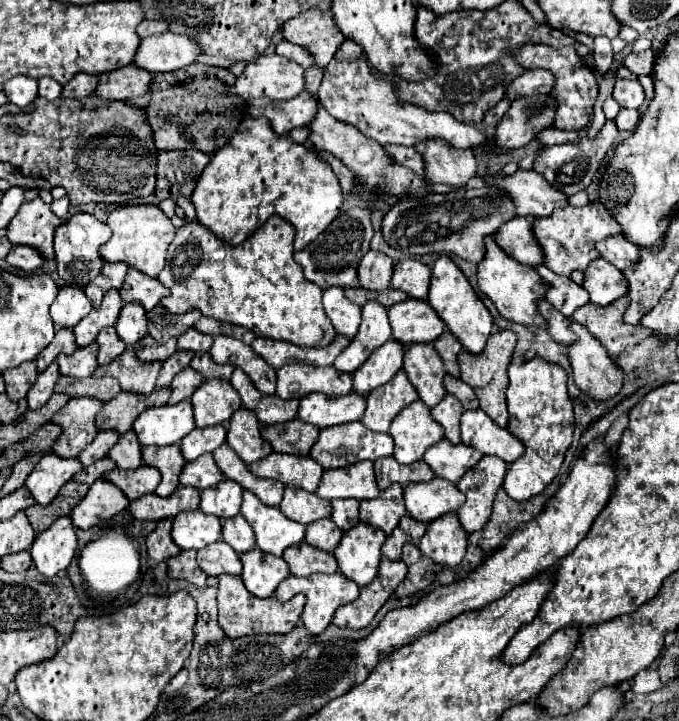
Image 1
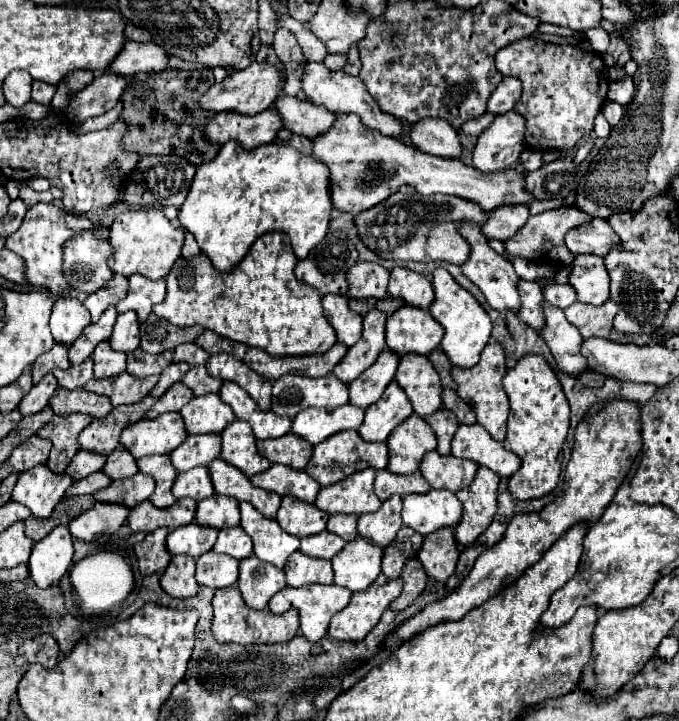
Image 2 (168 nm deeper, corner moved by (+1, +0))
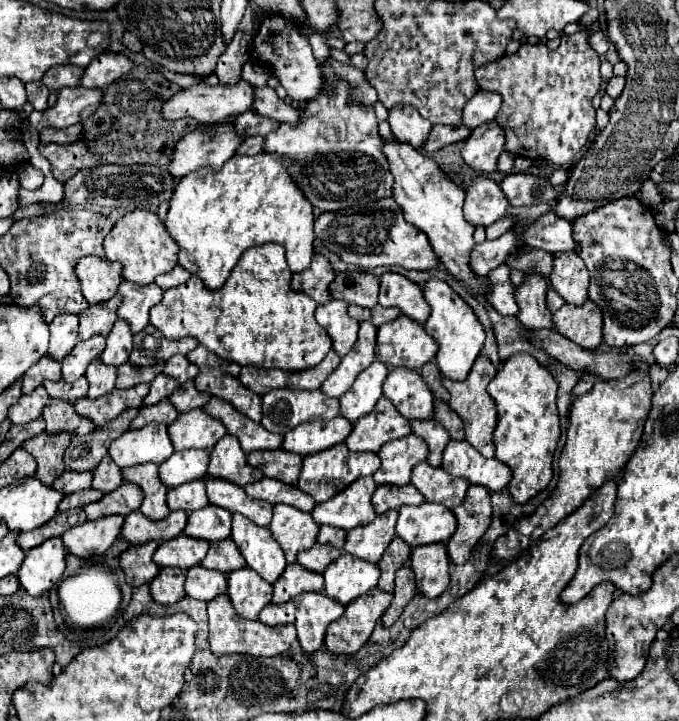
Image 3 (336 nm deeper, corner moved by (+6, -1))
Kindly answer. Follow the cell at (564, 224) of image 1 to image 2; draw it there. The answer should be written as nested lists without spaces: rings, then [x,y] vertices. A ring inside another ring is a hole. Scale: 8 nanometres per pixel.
[[[563,206],[557,210],[547,210],[547,212],[541,212],[537,216],[531,216],[527,220],[527,224],[521,228],[521,232],[517,232],[517,236],[513,236],[513,240],[505,242],[505,248],[509,254],[521,256],[527,260],[539,260],[539,262],[551,260],[551,262],[561,264],[561,266],[571,266],[575,256],[565,246],[565,234],[573,228],[579,228],[579,226],[585,226],[591,222],[593,222],[593,216],[589,216],[587,212],[583,212],[575,206]]]

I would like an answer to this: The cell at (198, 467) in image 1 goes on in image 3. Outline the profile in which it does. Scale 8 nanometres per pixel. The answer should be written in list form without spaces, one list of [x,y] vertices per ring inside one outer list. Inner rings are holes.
[[[202,479],[190,481],[188,485],[180,485],[180,487],[168,491],[168,509],[170,511],[182,509],[186,513],[192,513],[206,505],[208,505],[208,497],[206,497],[206,485]]]

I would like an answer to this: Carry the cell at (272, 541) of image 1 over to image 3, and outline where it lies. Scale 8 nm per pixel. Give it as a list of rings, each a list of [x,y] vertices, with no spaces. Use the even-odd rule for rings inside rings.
[[[234,513],[232,517],[230,539],[240,549],[246,565],[254,569],[264,581],[274,583],[284,571],[286,559],[276,539],[270,535],[270,529],[252,525],[248,517],[240,517],[240,513]]]

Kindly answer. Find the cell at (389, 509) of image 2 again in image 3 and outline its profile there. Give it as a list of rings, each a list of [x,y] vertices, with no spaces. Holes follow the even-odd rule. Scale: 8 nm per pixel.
[[[392,509],[392,513],[384,513],[384,517],[376,517],[368,525],[348,531],[342,551],[360,557],[364,561],[378,563],[388,543],[394,539],[396,519],[398,519],[398,511]]]

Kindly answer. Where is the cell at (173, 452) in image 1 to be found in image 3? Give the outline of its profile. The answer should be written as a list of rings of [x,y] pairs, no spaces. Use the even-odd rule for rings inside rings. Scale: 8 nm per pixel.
[[[136,465],[136,467],[126,467],[122,469],[122,477],[128,483],[134,483],[142,489],[144,501],[140,507],[140,513],[144,513],[152,521],[166,519],[170,509],[166,507],[166,493],[160,477],[158,477],[158,467],[156,465]]]

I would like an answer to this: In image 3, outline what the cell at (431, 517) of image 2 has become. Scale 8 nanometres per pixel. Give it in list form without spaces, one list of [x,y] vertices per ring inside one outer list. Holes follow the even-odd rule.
[[[422,503],[418,507],[398,509],[396,537],[406,541],[410,549],[430,543],[446,543],[456,531],[456,519],[444,505]]]

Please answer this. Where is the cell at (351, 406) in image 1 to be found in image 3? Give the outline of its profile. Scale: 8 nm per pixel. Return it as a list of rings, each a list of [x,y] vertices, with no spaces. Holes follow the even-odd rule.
[[[340,415],[332,421],[308,421],[308,425],[300,425],[300,429],[286,433],[282,449],[306,457],[344,443],[350,431],[352,423]]]

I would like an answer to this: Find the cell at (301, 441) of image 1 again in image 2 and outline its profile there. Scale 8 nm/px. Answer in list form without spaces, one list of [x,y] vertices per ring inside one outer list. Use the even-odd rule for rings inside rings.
[[[289,432],[281,438],[257,440],[257,450],[261,452],[261,456],[265,456],[273,464],[279,462],[295,470],[303,470],[305,464],[309,462],[313,446],[307,440],[301,440],[297,434]]]

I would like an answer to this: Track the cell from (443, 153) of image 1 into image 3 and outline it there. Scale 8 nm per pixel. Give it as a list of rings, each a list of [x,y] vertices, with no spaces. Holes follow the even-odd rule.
[[[394,105],[388,109],[388,123],[398,141],[408,141],[416,149],[422,147],[432,129],[432,123],[424,121],[424,117],[420,117],[412,105]]]

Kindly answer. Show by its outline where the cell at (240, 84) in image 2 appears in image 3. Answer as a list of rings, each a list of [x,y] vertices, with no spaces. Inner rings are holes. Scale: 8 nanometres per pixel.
[[[238,81],[236,85],[216,85],[210,87],[206,83],[192,85],[188,89],[180,89],[168,101],[162,103],[162,117],[166,121],[176,121],[182,117],[192,117],[198,123],[222,123],[230,115],[240,115],[252,107],[252,85],[246,81]]]

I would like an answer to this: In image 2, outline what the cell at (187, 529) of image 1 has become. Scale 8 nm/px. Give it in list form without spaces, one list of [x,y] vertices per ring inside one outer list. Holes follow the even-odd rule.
[[[193,522],[193,524],[185,524],[181,528],[175,528],[167,536],[167,550],[171,554],[189,554],[193,558],[199,558],[201,554],[205,554],[213,548],[215,540],[217,540],[215,528]]]

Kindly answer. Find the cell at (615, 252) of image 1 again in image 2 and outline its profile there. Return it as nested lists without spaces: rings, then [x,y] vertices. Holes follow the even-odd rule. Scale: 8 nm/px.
[[[595,218],[593,224],[587,224],[585,228],[575,228],[565,236],[565,244],[569,244],[569,250],[573,254],[595,254],[595,256],[607,256],[613,248],[619,248],[619,236],[617,232],[607,224],[605,218]]]

